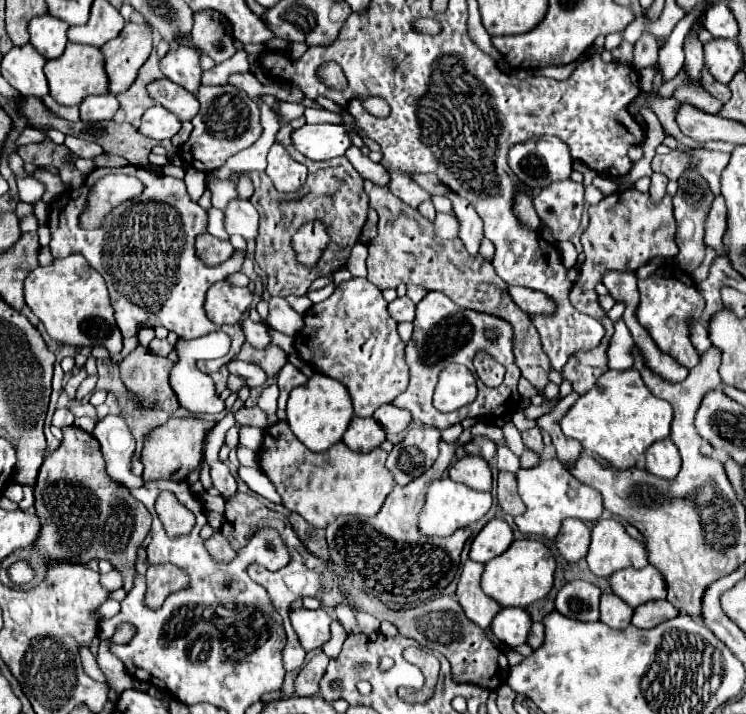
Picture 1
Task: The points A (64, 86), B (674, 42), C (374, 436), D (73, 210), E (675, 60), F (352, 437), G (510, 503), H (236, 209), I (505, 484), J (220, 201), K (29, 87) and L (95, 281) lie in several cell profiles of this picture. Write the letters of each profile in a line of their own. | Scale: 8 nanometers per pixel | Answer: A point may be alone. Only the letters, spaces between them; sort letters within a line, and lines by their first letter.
A
B E
C F
D
G I
H
J
K
L

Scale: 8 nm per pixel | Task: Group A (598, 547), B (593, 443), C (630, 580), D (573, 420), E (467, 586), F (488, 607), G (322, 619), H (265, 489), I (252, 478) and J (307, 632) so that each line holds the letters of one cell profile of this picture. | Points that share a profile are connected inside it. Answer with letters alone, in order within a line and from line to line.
A
B D
C
E F
G J
H I

